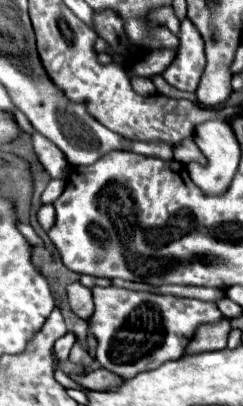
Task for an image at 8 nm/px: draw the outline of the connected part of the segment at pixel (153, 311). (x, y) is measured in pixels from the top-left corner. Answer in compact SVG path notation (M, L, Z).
M116 286L92 288L92 294L96 312L90 318L90 328L98 338L96 360L122 378L134 378L168 360L178 360L200 324L216 324L224 318L214 302L134 292Z

